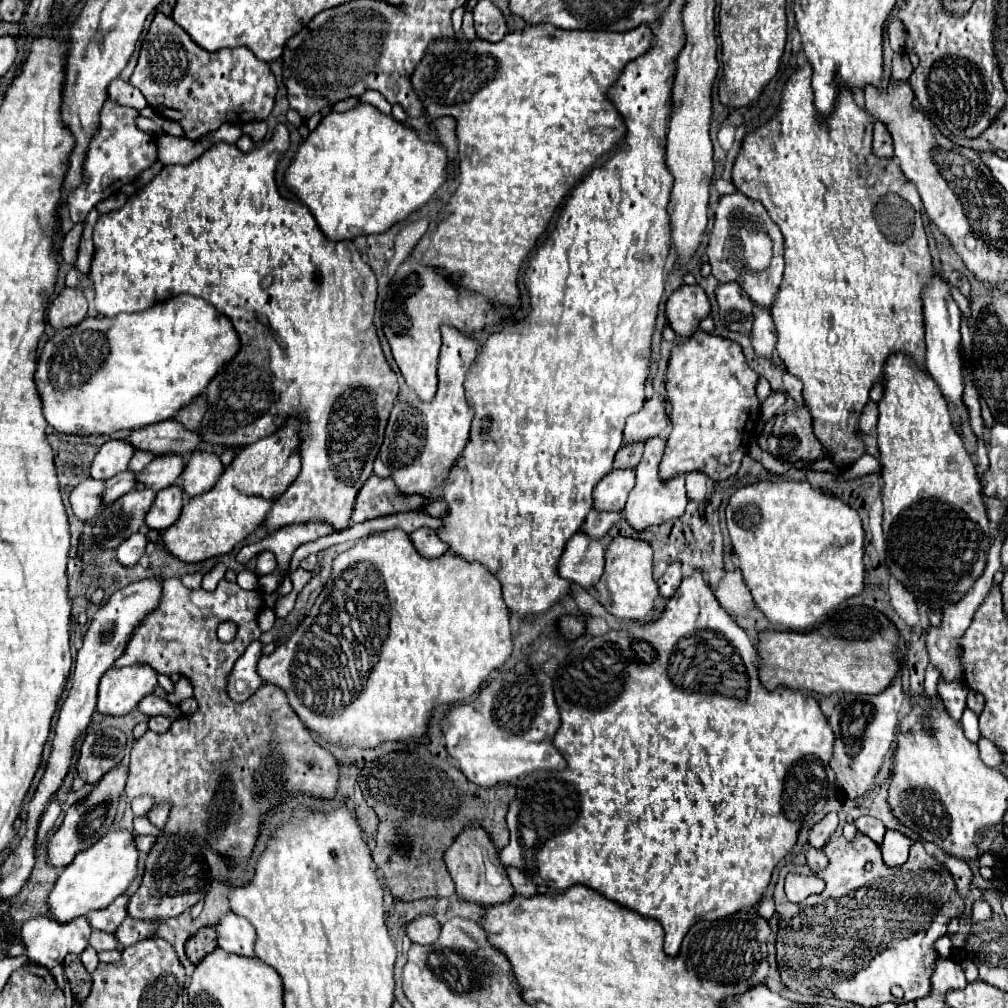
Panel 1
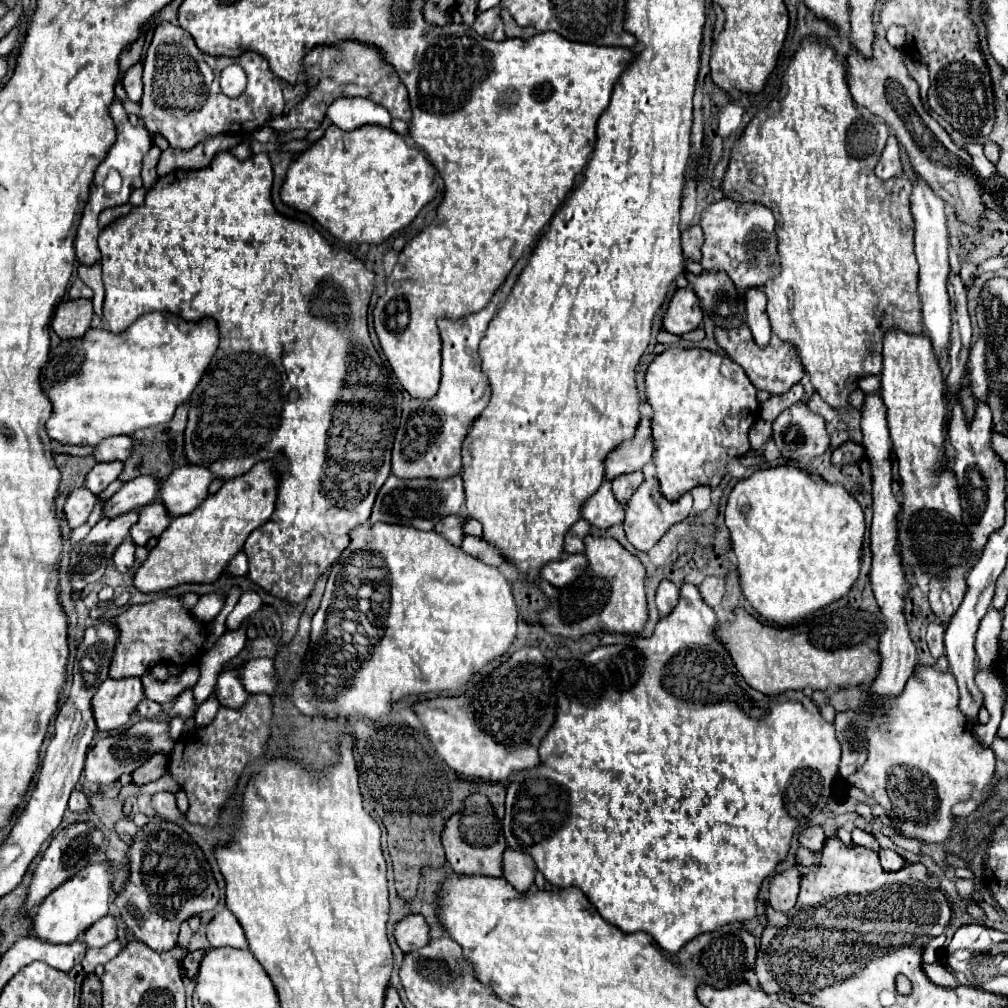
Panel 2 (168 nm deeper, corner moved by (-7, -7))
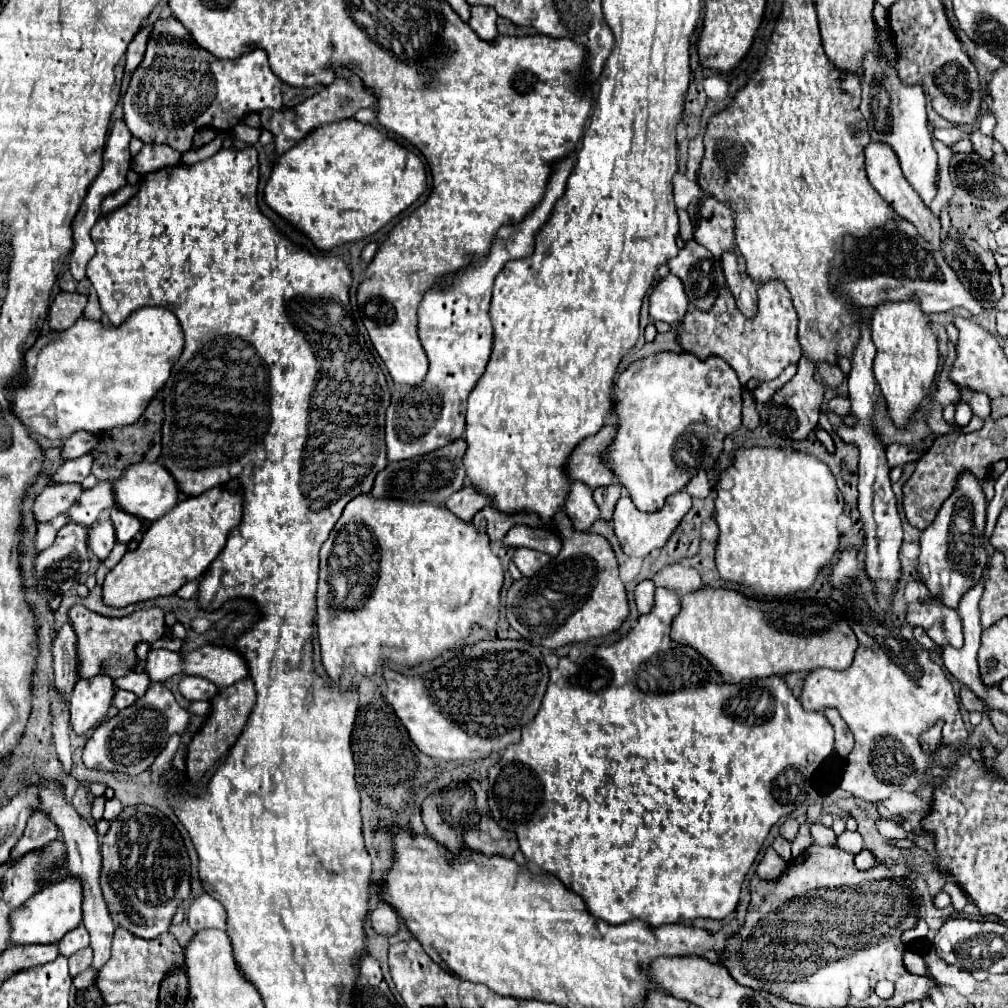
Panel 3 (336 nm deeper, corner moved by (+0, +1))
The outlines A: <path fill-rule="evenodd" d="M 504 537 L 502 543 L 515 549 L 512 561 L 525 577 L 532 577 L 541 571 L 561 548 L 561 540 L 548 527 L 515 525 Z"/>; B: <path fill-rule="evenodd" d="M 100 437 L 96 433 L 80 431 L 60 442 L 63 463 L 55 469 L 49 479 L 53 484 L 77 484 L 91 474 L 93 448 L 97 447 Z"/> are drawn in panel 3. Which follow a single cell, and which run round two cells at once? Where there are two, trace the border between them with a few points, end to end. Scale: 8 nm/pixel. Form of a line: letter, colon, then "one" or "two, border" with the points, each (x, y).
A: two, border (515, 549), (519, 546), (531, 547), (547, 553), (551, 557)
B: two, border (91, 453), (85, 453), (63, 461)

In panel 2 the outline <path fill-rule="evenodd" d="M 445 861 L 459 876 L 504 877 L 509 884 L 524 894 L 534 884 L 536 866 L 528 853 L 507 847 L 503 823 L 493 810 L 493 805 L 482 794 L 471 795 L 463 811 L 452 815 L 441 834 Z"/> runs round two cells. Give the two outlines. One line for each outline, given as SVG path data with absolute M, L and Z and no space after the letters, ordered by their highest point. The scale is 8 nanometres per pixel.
M482 794L471 795L463 811L452 815L441 834L445 861L459 876L503 877L503 855L507 849L503 823L493 810L493 805Z
M510 847L505 849L503 855L503 877L509 884L524 894L534 884L536 874L534 859L528 853L513 850Z

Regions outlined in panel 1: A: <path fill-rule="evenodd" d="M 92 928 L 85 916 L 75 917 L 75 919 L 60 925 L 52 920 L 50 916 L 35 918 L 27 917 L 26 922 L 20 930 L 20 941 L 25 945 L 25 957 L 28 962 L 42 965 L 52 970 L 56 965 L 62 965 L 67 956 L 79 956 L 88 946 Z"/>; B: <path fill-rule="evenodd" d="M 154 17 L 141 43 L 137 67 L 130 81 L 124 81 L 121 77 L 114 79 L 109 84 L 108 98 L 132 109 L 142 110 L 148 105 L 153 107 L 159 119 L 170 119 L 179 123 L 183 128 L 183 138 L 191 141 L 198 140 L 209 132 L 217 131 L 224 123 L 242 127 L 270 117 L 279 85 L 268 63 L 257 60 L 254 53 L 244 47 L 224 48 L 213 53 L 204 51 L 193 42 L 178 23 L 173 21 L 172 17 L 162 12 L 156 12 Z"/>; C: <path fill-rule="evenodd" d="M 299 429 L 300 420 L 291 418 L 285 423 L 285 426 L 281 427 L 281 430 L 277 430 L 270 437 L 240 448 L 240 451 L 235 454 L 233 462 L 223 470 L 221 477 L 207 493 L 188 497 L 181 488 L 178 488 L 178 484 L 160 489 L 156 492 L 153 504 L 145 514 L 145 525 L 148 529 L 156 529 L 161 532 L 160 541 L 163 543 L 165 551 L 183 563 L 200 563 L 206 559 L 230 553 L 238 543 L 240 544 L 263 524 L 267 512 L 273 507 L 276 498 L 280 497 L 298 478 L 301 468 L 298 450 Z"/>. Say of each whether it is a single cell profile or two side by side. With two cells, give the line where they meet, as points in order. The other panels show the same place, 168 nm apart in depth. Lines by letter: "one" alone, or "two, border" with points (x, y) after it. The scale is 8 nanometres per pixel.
A: one
B: two, border (130, 81), (141, 93), (148, 104)
C: two, border (185, 496), (177, 518), (161, 532)

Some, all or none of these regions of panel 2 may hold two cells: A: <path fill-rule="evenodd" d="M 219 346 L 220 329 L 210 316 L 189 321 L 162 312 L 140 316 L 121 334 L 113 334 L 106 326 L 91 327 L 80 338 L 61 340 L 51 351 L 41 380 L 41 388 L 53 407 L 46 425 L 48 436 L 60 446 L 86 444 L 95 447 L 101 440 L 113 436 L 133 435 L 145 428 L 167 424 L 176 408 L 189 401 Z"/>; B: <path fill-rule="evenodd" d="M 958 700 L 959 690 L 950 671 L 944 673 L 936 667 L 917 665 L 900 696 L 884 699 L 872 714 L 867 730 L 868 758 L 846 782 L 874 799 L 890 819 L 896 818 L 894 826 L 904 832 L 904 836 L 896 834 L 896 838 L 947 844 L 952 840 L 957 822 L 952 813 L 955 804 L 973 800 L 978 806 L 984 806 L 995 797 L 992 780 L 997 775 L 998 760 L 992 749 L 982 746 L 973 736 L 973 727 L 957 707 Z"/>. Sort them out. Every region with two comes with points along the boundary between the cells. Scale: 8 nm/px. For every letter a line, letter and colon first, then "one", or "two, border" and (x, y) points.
A: one
B: one

